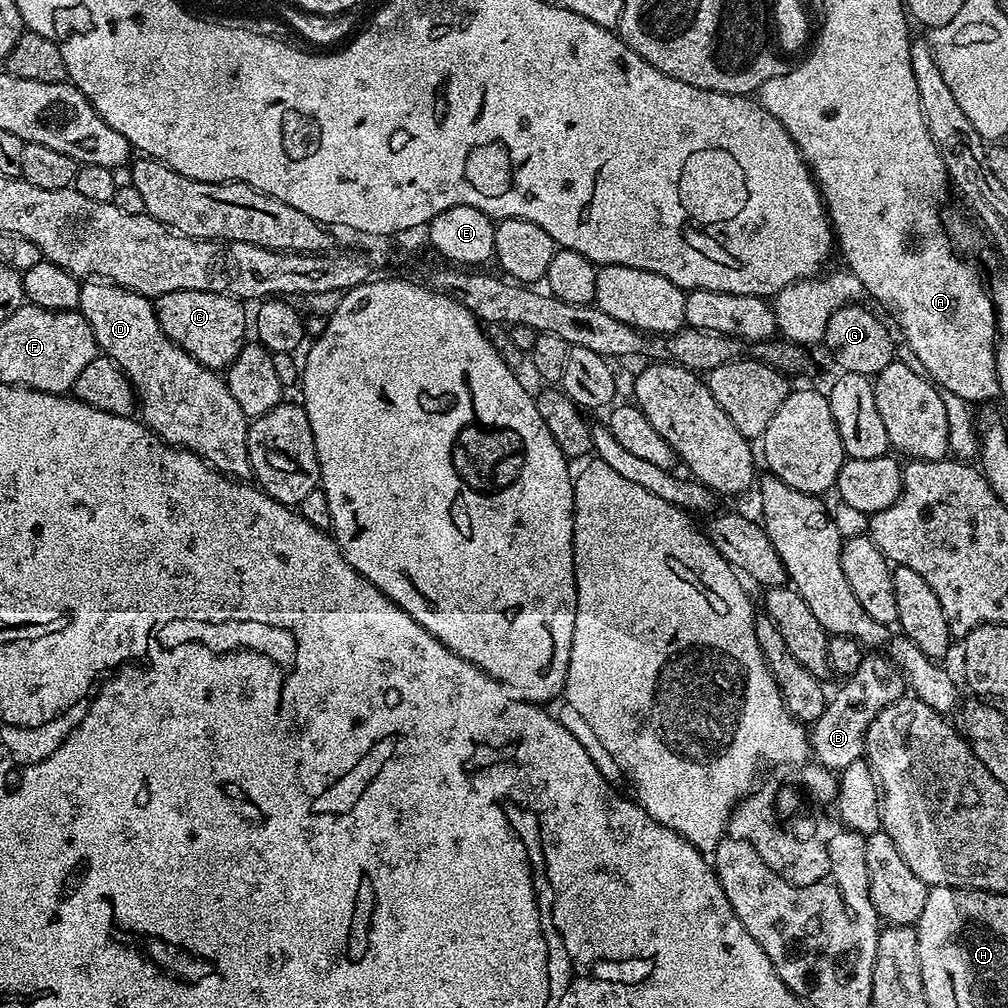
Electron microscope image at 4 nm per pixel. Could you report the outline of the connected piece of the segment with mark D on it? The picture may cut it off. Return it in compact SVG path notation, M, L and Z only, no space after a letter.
M88 278L80 286L78 311L86 318L96 339L97 349L103 355L109 356L132 384L132 391L138 401L139 419L155 436L173 448L201 456L207 464L211 464L216 471L223 472L229 478L252 476L252 467L248 465L249 418L244 416L238 402L230 394L225 377L219 371L199 364L165 334L156 317L153 301L149 297L131 292L129 288L119 288L117 284Z

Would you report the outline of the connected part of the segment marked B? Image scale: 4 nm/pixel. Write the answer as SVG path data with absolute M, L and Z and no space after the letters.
M868 654L861 657L858 670L847 677L843 684L825 703L819 718L810 728L810 752L815 763L831 772L839 772L863 757L864 738L870 722L888 705L906 694L904 678L895 664L885 655Z

